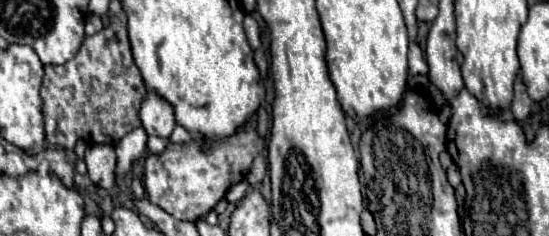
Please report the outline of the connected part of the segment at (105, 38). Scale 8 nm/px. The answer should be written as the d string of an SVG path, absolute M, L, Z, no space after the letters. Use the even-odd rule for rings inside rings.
M110 17L110 23L102 31L82 41L82 47L74 55L74 59L66 61L64 65L46 65L44 83L42 83L46 141L52 147L60 147L66 151L74 151L74 145L78 139L84 139L88 145L94 145L94 143L96 145L116 145L126 133L142 125L142 121L138 119L138 111L146 95L148 95L146 85L130 53L126 25L120 21L120 17Z

